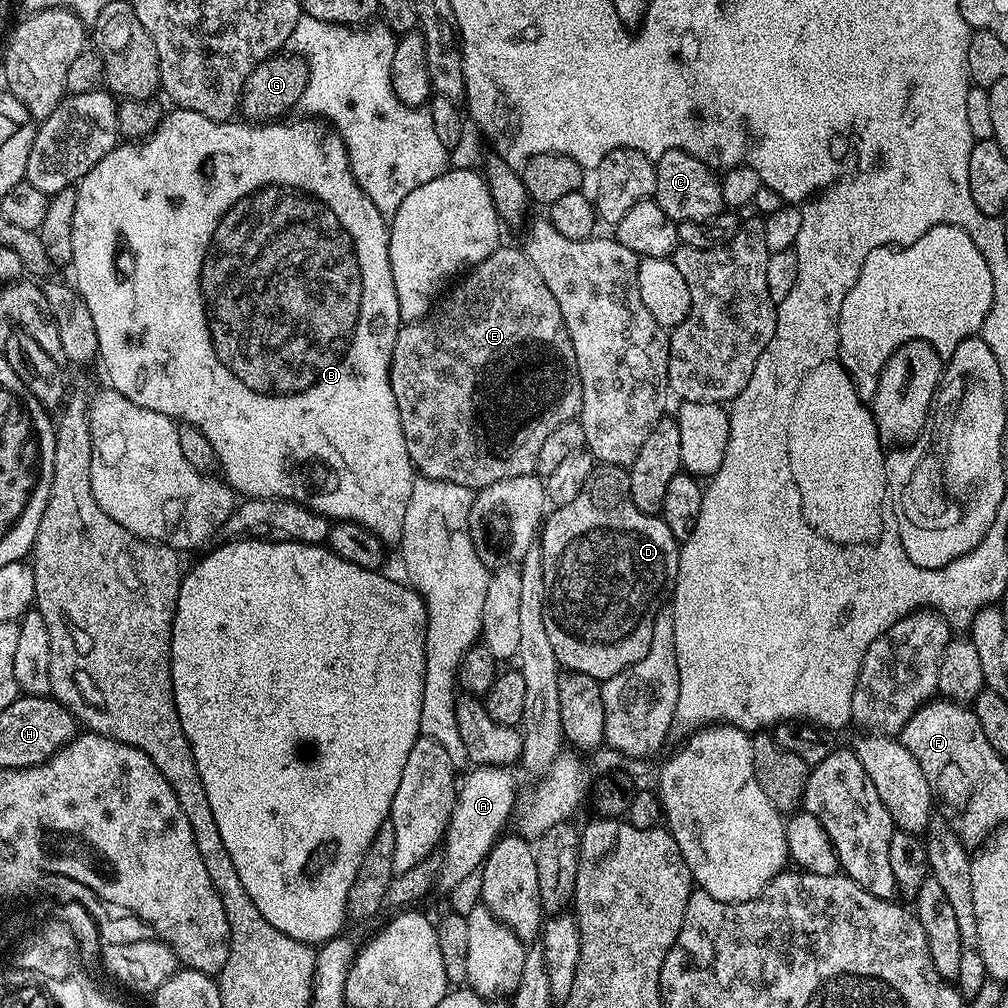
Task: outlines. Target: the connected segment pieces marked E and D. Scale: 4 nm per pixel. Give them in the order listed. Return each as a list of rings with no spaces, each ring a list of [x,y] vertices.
[[[507,246],[495,248],[490,258],[477,264],[460,282],[461,284],[452,293],[449,291],[423,320],[414,320],[401,327],[392,351],[390,386],[394,390],[394,402],[398,402],[406,450],[412,459],[413,469],[420,476],[428,476],[431,480],[445,480],[458,486],[479,490],[494,482],[502,482],[502,478],[518,478],[535,473],[538,449],[541,448],[542,442],[546,442],[546,437],[555,428],[562,426],[562,422],[579,417],[582,406],[582,382],[574,358],[574,346],[570,342],[570,334],[562,318],[562,310],[558,310],[558,302],[554,294],[550,294],[550,286],[542,282],[542,274],[538,274],[534,262],[530,262],[527,251],[520,249],[519,252],[518,249]]]
[[[597,463],[593,467],[590,478],[586,478],[586,486],[582,486],[582,490],[578,490],[578,498],[574,498],[574,502],[566,502],[553,507],[547,513],[542,524],[542,531],[538,536],[538,547],[542,550],[542,570],[546,578],[546,599],[544,599],[546,635],[550,637],[550,646],[554,646],[554,654],[558,658],[561,669],[590,674],[590,678],[603,682],[613,678],[619,671],[631,667],[640,659],[644,659],[654,636],[655,618],[665,607],[666,601],[672,595],[672,588],[676,585],[680,544],[674,538],[674,534],[670,534],[670,526],[666,526],[663,515],[651,516],[638,510],[638,506],[634,506],[634,498],[630,494],[628,468]]]

